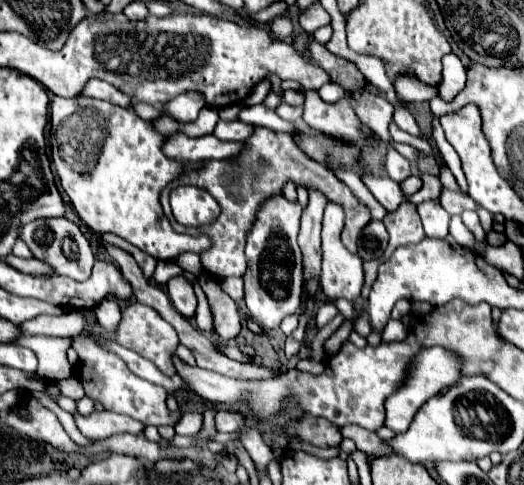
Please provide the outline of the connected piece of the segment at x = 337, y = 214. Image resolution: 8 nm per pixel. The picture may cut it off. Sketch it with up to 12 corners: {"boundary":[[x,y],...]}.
{"boundary":[[343,210],[323,216],[321,288],[329,300],[357,300],[363,262],[341,244]]}

